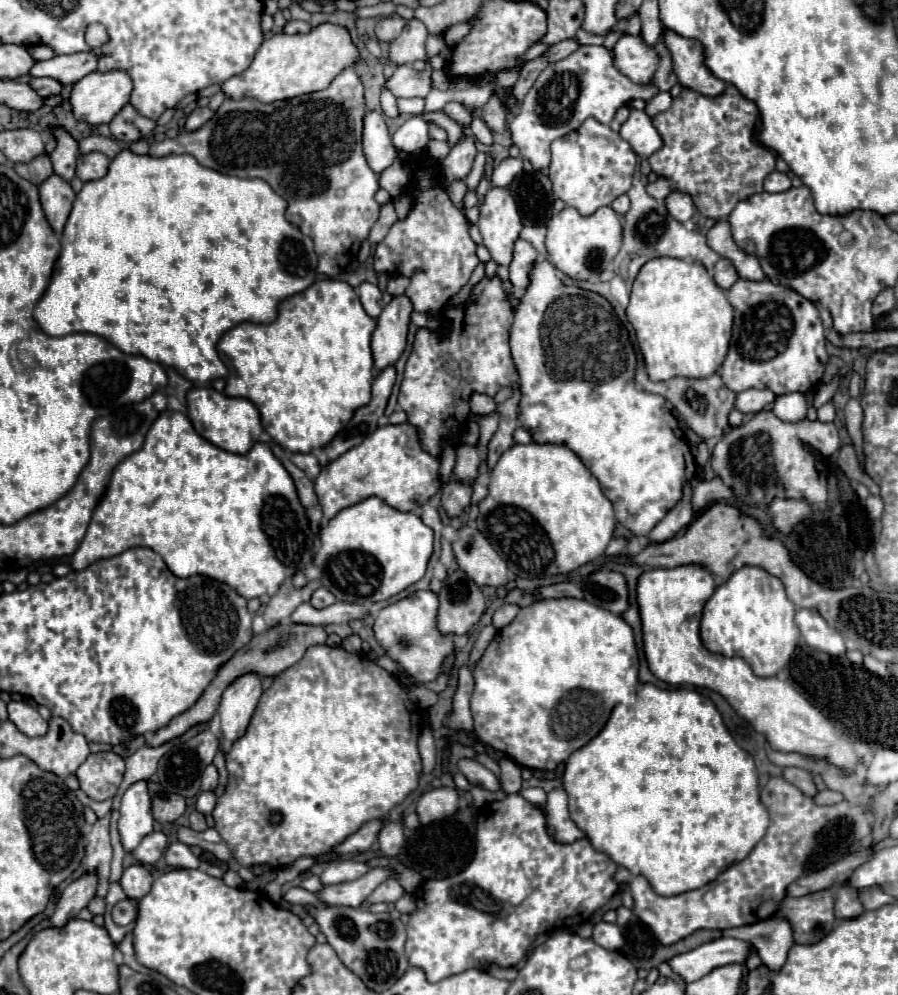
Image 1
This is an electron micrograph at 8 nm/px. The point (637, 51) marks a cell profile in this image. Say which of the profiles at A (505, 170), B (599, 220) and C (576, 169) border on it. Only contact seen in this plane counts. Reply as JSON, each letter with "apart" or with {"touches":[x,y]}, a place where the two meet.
{"A":"apart","B":"apart","C":"apart"}

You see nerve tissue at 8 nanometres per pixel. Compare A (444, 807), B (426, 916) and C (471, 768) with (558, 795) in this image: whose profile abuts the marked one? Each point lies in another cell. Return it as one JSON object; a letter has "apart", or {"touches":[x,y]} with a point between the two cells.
{"A":"apart","B":{"touches":[552,837]},"C":"apart"}

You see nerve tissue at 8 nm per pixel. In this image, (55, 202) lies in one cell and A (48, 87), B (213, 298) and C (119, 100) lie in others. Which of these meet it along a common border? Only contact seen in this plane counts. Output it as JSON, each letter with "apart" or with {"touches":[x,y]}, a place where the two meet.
{"A":"apart","B":{"touches":[69,215]},"C":"apart"}

